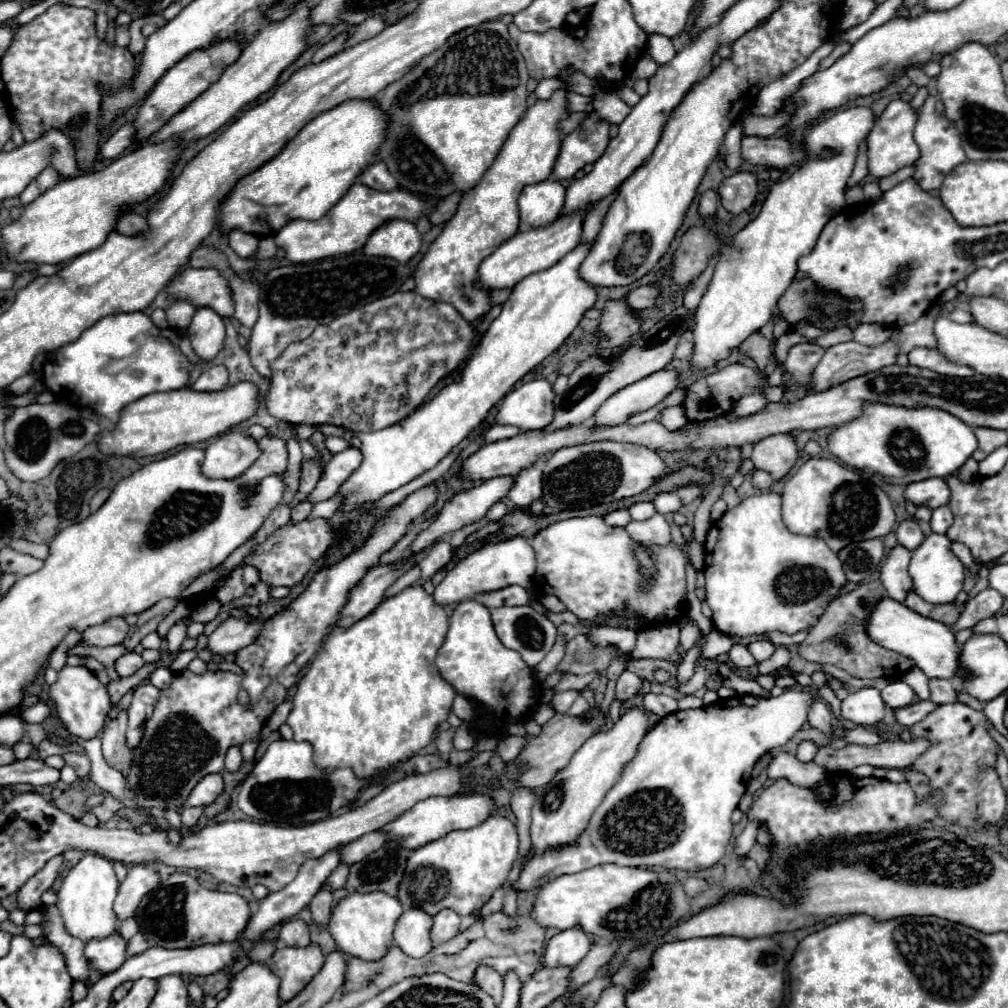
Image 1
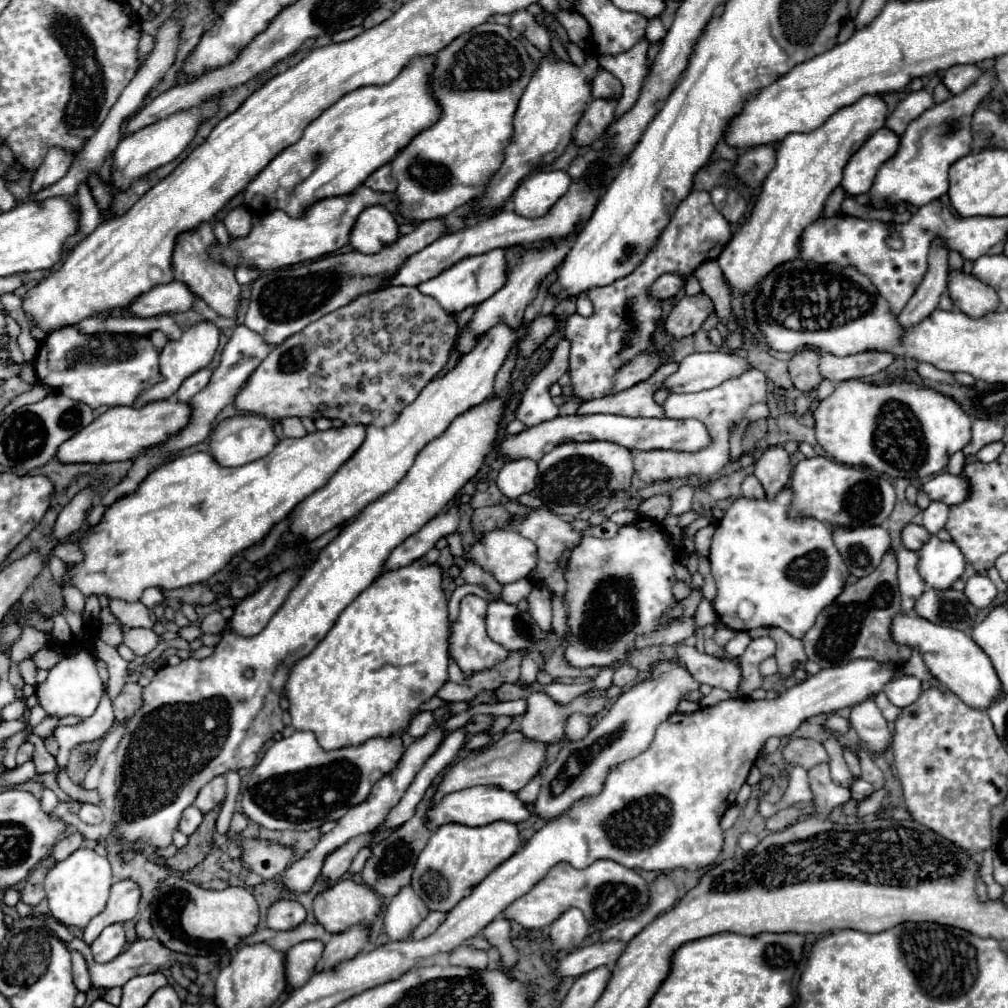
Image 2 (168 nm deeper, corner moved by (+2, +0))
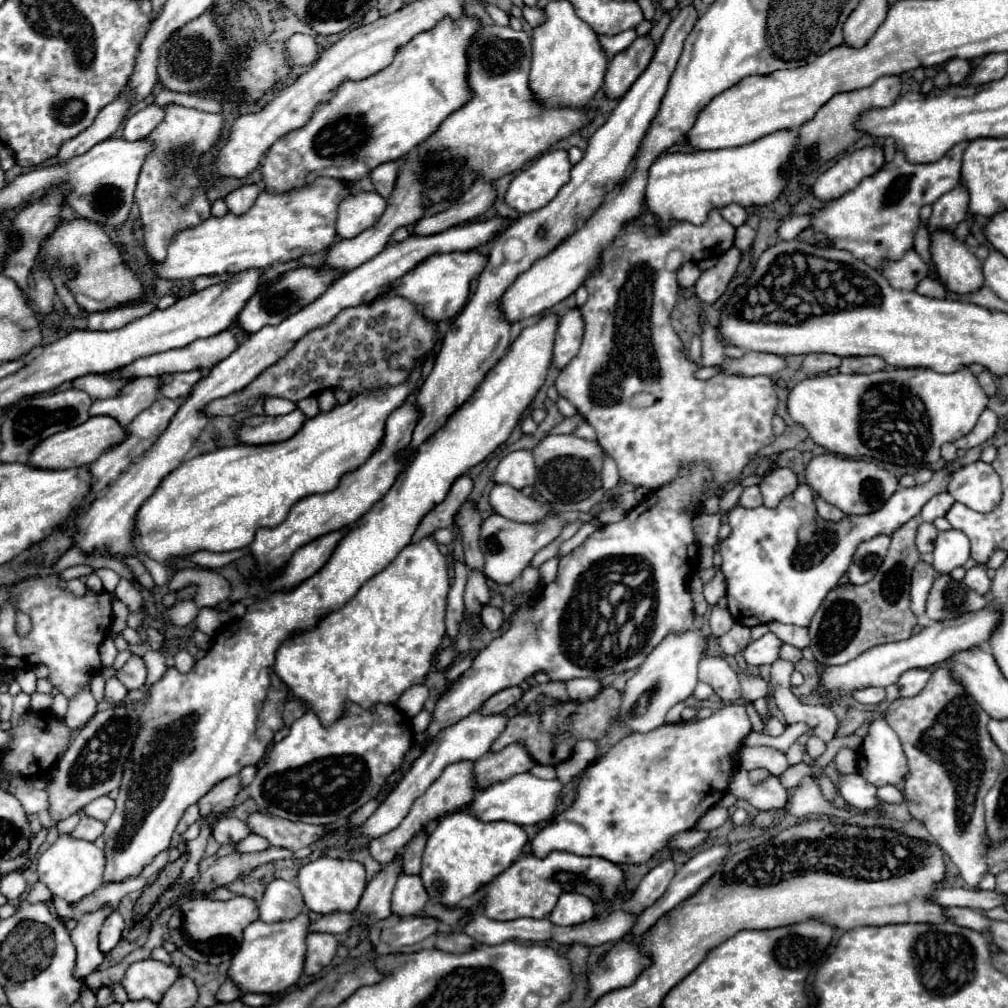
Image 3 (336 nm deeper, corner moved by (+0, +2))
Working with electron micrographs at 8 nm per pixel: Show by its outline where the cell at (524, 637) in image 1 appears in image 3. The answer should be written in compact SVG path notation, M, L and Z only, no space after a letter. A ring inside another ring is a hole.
M484 607L482 613L480 613L480 621L482 621L482 625L484 625L486 629L498 631L498 629L504 625L506 617L502 615L502 611L500 611L498 607Z

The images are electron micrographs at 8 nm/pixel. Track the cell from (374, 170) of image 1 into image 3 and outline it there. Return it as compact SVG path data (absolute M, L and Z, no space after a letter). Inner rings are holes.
M394 161L382 163L382 165L378 165L378 167L370 173L370 179L372 179L374 189L376 189L384 199L390 197L390 193L392 193L392 189L394 189L394 183L396 183L396 175L398 175L398 169L396 169L396 163L394 163Z

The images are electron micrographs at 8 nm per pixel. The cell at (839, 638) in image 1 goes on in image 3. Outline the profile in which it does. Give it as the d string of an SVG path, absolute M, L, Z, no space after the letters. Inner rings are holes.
M912 517L894 535L888 549L888 557L878 569L876 577L868 585L838 585L822 601L816 619L810 621L810 647L814 657L826 665L844 665L862 651L878 645L878 639L908 639L916 625L916 615L910 611L910 575L920 561L920 553L914 545L916 529L920 521Z

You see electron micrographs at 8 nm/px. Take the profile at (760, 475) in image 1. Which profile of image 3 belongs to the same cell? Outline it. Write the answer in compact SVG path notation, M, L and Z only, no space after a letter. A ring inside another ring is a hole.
M746 487L742 497L740 497L740 505L746 507L746 509L752 509L752 507L760 507L762 505L762 495L760 495L760 487Z

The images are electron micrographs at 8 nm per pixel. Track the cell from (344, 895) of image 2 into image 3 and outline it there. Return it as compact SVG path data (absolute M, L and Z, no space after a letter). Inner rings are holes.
M318 857L304 867L300 867L296 877L298 889L304 897L304 905L314 913L334 913L334 911L352 911L358 907L358 901L366 889L366 871L364 865L352 859L330 859Z

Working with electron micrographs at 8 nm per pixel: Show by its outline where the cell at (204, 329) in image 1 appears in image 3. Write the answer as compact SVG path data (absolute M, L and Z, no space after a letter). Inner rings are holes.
M146 377L128 381L116 397L94 401L90 407L90 417L108 415L114 417L122 427L126 427L128 421L132 421L140 411L148 409L148 405L152 405L152 401L158 397L156 385L160 385L160 381L166 379Z

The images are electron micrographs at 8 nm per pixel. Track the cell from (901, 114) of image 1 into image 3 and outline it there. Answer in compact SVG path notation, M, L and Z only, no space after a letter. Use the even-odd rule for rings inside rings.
M878 145L844 153L832 163L812 185L810 193L820 201L830 201L854 189L864 177L876 173L884 165L884 153Z

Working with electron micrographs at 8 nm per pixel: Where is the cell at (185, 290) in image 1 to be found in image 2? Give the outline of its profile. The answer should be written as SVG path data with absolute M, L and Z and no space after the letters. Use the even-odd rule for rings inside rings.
M172 281L168 285L158 285L152 287L138 303L132 303L126 311L134 313L138 317L154 317L162 313L184 313L192 309L194 301L198 297L182 283L182 281Z

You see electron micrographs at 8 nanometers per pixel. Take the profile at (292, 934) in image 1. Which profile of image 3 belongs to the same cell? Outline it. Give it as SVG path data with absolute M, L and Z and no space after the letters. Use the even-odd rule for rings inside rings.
M274 879L272 883L266 885L266 891L262 895L260 901L260 919L262 921L282 921L288 917L296 917L304 911L304 899L300 897L300 889L292 883L292 881L284 881L284 879Z

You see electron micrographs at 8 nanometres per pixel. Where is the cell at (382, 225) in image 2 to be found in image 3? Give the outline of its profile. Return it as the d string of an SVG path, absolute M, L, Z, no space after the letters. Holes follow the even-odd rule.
M352 191L338 205L336 233L342 239L370 229L386 211L386 199L376 191Z

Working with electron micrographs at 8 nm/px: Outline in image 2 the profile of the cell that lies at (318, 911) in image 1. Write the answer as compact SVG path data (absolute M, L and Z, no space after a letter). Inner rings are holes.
M374 833L362 835L362 839L354 839L354 843L350 843L350 847L342 847L342 851L334 851L334 855L328 855L326 863L322 867L322 877L332 881L332 883L338 881L346 873L346 869L350 867L350 863L354 859L354 855L358 853L358 849L368 845L372 841L372 837L374 837Z

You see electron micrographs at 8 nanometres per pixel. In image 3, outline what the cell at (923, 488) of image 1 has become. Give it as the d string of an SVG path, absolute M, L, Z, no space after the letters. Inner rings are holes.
M974 461L970 465L960 467L952 475L948 493L952 493L958 503L964 503L974 511L986 513L1000 503L1000 477L992 469L992 465L984 461Z

